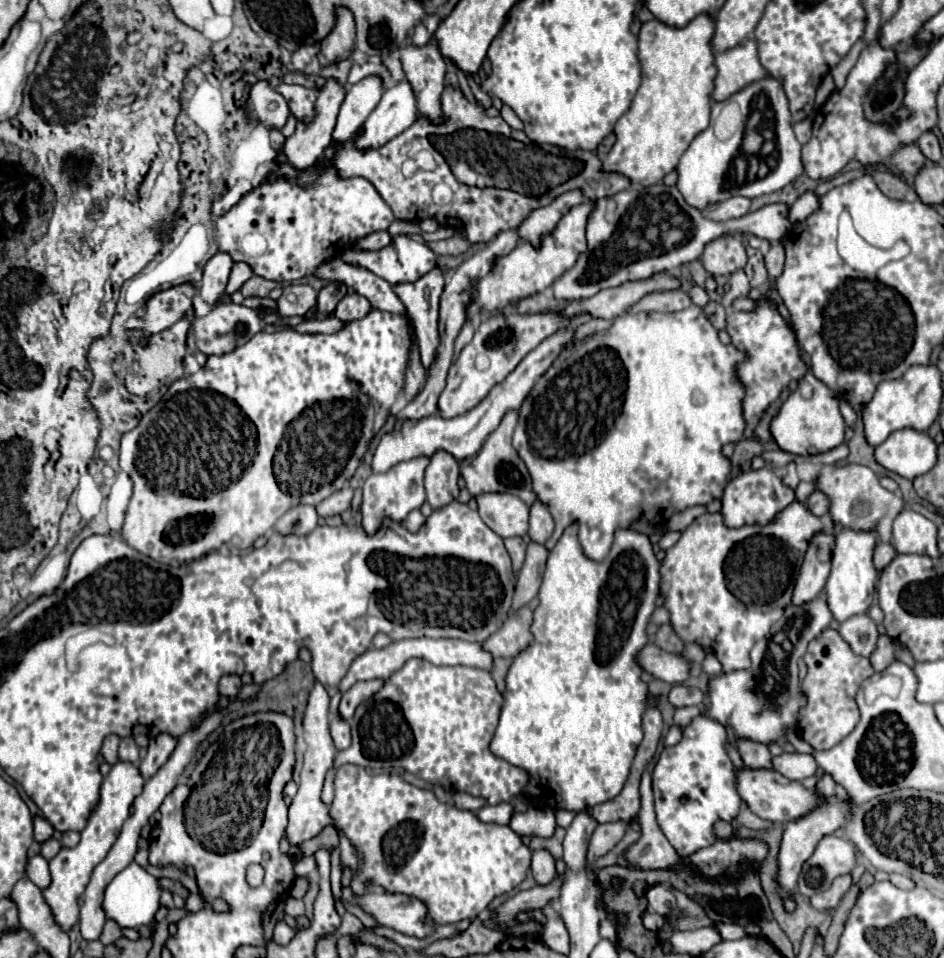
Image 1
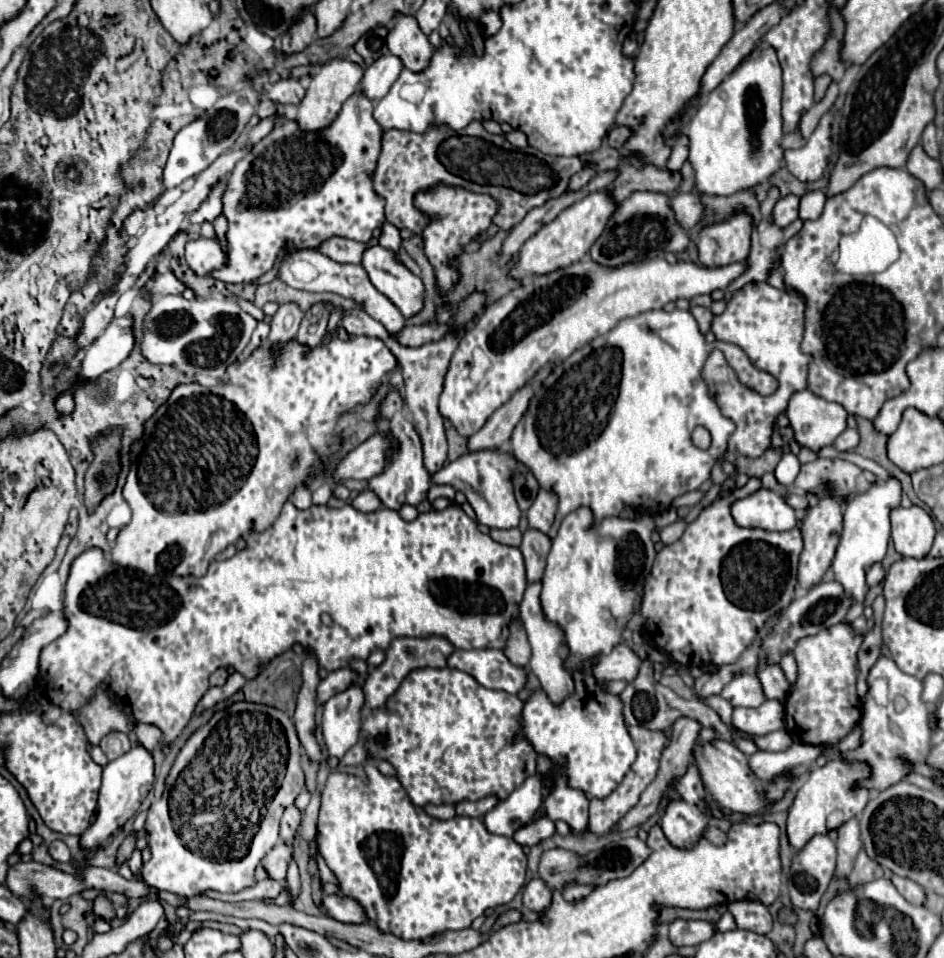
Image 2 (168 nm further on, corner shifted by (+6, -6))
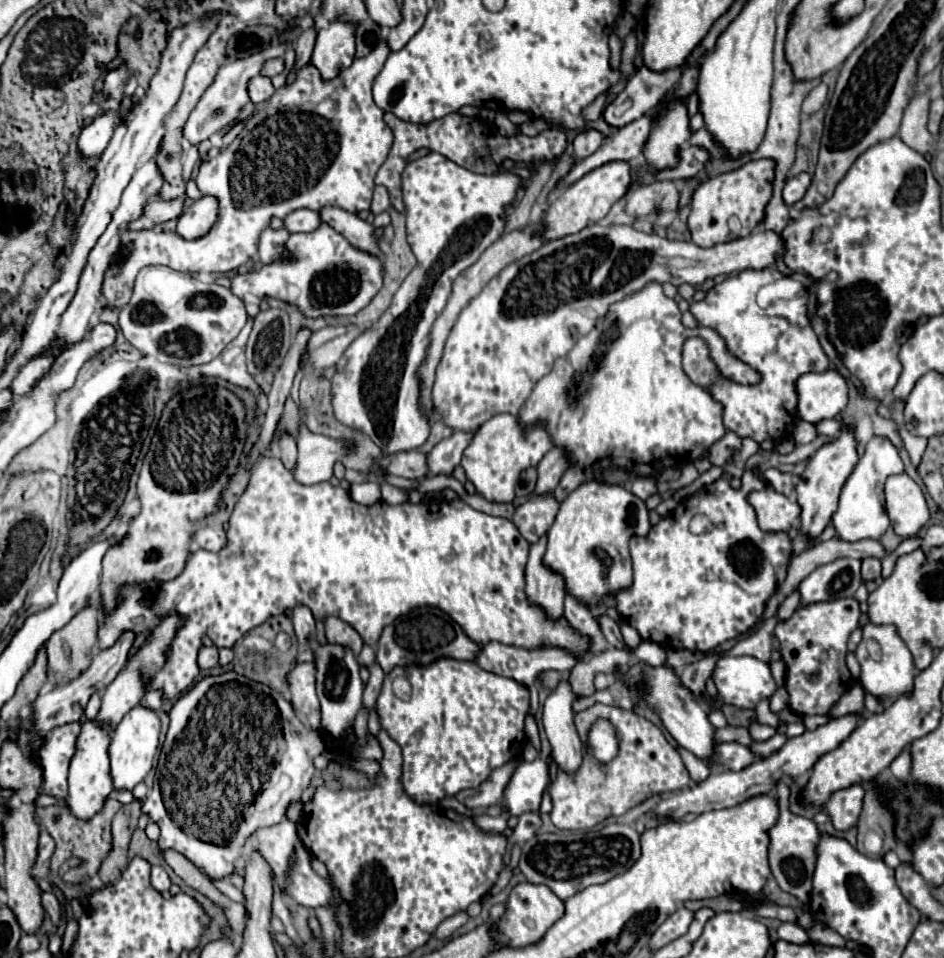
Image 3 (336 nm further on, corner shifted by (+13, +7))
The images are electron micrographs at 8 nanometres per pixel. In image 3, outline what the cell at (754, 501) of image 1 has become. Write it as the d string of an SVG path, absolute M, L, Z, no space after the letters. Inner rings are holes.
M765 487L763 491L753 491L749 495L749 503L757 511L759 527L767 533L787 533L801 515L801 507L797 503L789 501L783 493L777 493L771 487Z

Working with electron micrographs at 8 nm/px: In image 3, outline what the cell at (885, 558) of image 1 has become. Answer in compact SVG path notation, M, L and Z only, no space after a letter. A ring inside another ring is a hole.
M867 557L863 559L863 581L873 581L873 579L879 579L881 575L881 561L875 559L875 557Z

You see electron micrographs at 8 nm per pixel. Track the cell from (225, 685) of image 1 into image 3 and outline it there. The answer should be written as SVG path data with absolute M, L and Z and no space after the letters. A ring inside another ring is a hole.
M211 645L211 647L201 647L199 649L199 667L201 669L211 669L211 667L215 667L217 665L217 661L219 661L219 649L215 647L215 645Z

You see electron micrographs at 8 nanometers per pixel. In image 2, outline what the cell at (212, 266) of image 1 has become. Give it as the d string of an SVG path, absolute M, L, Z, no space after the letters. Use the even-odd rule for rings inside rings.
M198 238L186 244L186 262L192 268L194 274L198 276L210 276L214 270L224 268L224 250L216 240L206 240L206 238Z

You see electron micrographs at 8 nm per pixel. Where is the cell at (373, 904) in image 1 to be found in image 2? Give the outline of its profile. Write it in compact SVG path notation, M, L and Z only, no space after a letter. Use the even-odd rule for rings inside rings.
M324 896L322 906L328 912L328 916L332 916L338 922L344 922L344 924L364 924L364 922L368 922L368 916L366 916L364 908L354 898Z

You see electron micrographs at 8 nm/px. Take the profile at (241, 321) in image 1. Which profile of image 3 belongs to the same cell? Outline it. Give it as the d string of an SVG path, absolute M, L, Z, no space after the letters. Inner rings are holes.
M165 265L143 267L135 279L131 301L119 311L119 327L133 347L143 355L157 357L161 363L185 367L213 361L245 323L245 305L231 289L203 283Z

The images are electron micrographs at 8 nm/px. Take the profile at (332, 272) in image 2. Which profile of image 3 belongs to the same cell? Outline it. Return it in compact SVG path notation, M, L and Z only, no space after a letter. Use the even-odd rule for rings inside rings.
M285 227L281 229L263 229L263 233L259 235L259 257L263 263L267 261L275 261L275 257L283 255L283 245L287 241L289 233Z

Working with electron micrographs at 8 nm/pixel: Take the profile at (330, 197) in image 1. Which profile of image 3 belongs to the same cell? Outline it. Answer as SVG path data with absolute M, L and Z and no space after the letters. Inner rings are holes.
M381 41L367 57L355 59L351 67L333 79L323 79L319 69L307 63L297 71L293 83L283 85L271 99L259 103L235 141L199 167L199 191L219 197L219 217L211 231L195 241L163 229L123 231L119 243L129 251L117 251L105 271L101 287L105 307L121 309L127 305L135 277L145 265L167 265L185 273L227 273L237 269L257 257L259 233L269 225L271 217L283 219L301 207L319 211L331 205L349 213L369 209L375 173L393 143L393 133L383 121L383 109L375 105L371 95L373 81L389 53L389 45ZM237 153L239 189L233 189L231 169Z

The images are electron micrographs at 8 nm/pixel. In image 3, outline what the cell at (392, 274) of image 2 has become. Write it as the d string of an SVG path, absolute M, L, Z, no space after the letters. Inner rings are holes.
M323 207L319 211L321 219L331 225L335 231L339 231L343 237L347 237L347 241L351 241L351 245L355 245L357 249L363 249L367 253L375 253L379 255L381 249L377 245L377 237L375 237L375 227L369 225L367 221L359 219L355 213L347 213L343 209L335 209L335 207Z

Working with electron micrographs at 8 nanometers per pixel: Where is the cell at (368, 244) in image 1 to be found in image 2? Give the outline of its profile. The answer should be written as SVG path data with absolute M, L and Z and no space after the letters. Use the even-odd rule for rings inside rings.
M330 238L330 242L326 242L326 246L322 246L322 254L326 254L328 258L334 258L336 262L342 264L360 264L362 262L362 254L376 246L376 240L370 242L350 242L348 238Z

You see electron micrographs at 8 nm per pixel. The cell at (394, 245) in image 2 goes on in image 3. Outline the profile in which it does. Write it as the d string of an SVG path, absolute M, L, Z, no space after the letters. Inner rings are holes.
M375 185L373 189L373 199L371 199L371 213L381 213L381 211L387 211L389 209L389 193L387 189L383 189L383 185Z

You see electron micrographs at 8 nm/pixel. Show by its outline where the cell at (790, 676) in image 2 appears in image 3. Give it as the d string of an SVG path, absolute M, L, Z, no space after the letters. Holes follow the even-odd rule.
M795 589L795 591L781 603L781 607L779 607L779 619L785 621L787 617L791 617L791 615L795 613L795 609L799 607L799 603L801 603L801 595L799 595L799 589Z

